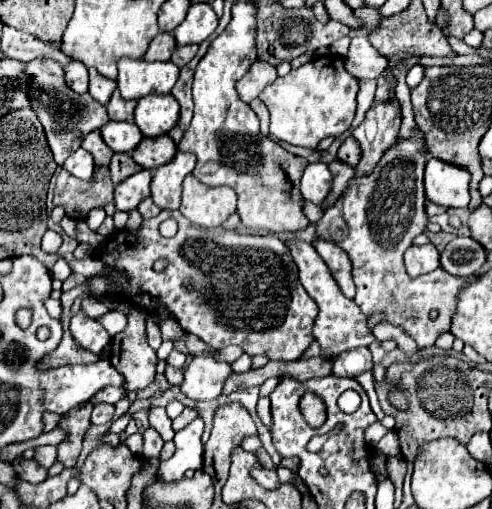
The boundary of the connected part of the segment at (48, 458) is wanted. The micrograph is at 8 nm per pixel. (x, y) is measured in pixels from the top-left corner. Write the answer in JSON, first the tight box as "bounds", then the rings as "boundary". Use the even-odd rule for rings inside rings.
{"bounds":[35,446,57,468],"boundary":[[[37,446],[37,448],[35,448],[35,460],[37,460],[43,468],[53,466],[55,454],[57,454],[55,446]]]}

